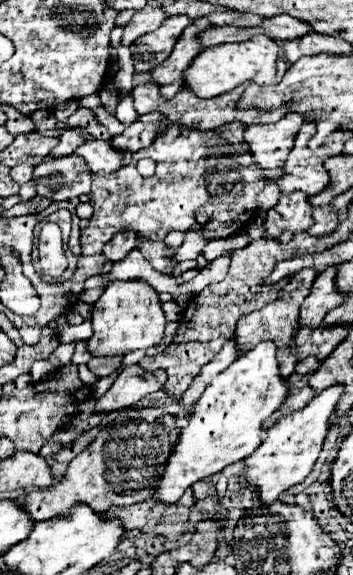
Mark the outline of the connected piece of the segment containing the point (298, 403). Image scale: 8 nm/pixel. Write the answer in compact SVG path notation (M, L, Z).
M311 386L301 388L297 394L289 394L289 396L285 398L285 402L281 404L281 408L279 408L267 422L273 422L273 420L279 418L279 416L285 416L285 414L291 414L291 412L295 412L295 410L305 408L313 398L315 398L315 390L313 390Z

